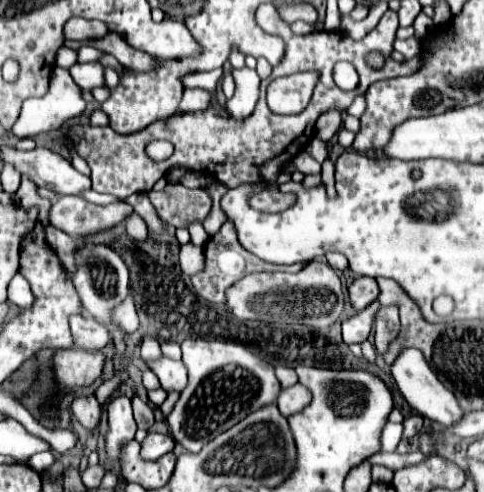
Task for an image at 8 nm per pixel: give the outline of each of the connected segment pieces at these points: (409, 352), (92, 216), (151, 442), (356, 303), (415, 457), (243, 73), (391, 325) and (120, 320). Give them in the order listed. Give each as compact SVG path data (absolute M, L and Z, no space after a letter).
M415 348L403 350L399 354L399 358L397 358L397 362L391 366L391 374L393 374L393 378L395 378L395 382L397 382L399 392L403 394L403 398L421 416L437 422L443 428L455 426L465 416L465 410L457 402L457 396L439 382L439 378L433 374L433 370L429 368L429 364L425 362L425 358L423 358L423 354L419 350L415 350Z
M61 196L49 210L49 222L69 236L87 238L123 224L131 214L133 206L129 206L127 202L99 206L79 196Z
M149 432L149 436L141 444L141 456L145 460L159 460L167 452L171 452L173 446L175 446L175 442L173 442L171 436L157 434L157 432Z
M357 278L351 286L349 286L349 298L355 310L365 310L371 302L375 302L379 296L379 286L375 282L375 278Z
M413 452L413 454L375 454L373 458L369 458L371 464L381 464L389 470L399 470L399 468L405 468L409 464L417 464L425 460L425 456L421 456L419 452Z
M249 68L233 70L233 78L237 84L237 90L235 90L235 96L227 100L225 110L233 120L245 120L251 116L257 104L261 79L255 70L249 70Z
M385 306L379 308L375 316L375 348L379 354L385 354L389 344L399 334L399 308L397 306Z
M127 294L127 298L113 310L113 322L121 326L125 334L133 334L139 328L139 317L133 294Z

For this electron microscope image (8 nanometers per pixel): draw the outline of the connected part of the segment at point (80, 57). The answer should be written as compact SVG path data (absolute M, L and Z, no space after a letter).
M81 46L77 50L77 62L91 62L91 60L97 60L99 56L101 56L101 52L91 46Z

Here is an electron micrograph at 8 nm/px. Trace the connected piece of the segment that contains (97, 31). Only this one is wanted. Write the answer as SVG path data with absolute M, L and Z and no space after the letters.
M71 18L63 30L65 40L95 40L105 34L107 30L103 22L87 22L85 18Z

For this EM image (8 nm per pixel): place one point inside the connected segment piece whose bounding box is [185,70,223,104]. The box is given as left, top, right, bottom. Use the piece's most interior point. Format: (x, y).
(207, 81)

